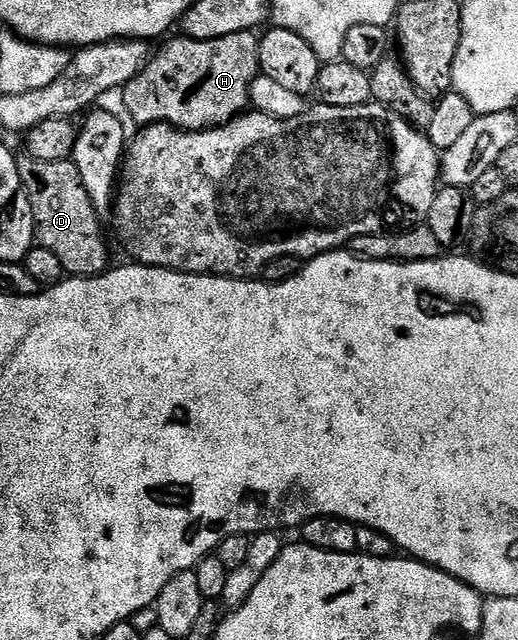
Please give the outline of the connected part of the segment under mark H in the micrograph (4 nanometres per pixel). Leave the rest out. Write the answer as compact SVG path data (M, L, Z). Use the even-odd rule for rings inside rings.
M254 30L233 32L233 36L221 36L217 40L197 40L178 36L172 42L164 41L159 51L152 53L147 65L137 76L133 76L122 87L129 116L133 116L136 127L151 126L154 122L167 122L179 130L211 130L214 126L224 126L238 118L251 106L251 85L258 78L259 39Z

